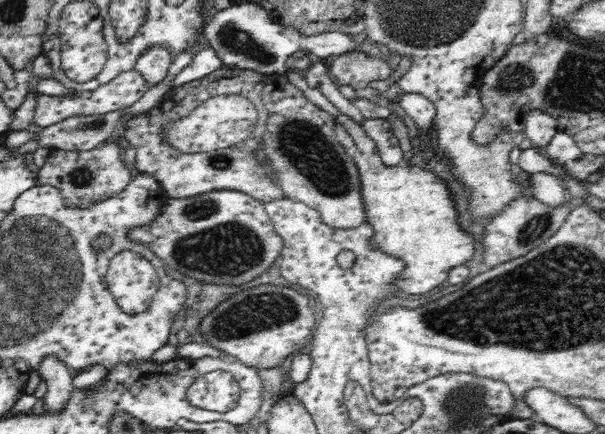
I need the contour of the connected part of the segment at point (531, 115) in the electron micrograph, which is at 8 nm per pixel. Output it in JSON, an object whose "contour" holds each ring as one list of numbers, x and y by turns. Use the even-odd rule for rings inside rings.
{"contour":[[530,108,525,113,526,137,532,141,532,147,542,149,558,132,558,121,540,108]]}

